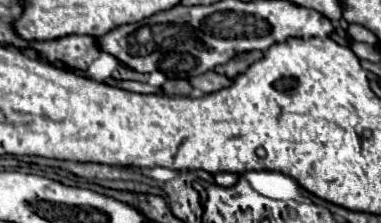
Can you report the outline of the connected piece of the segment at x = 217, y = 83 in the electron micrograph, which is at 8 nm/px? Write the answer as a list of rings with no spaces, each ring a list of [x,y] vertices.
[[[206,72],[206,74],[202,74],[202,76],[196,76],[196,78],[194,78],[194,88],[202,90],[204,94],[216,92],[216,90],[226,88],[226,86],[230,86],[230,84],[232,84],[232,80],[230,80],[230,78],[220,76],[220,74],[216,74],[216,72]]]

